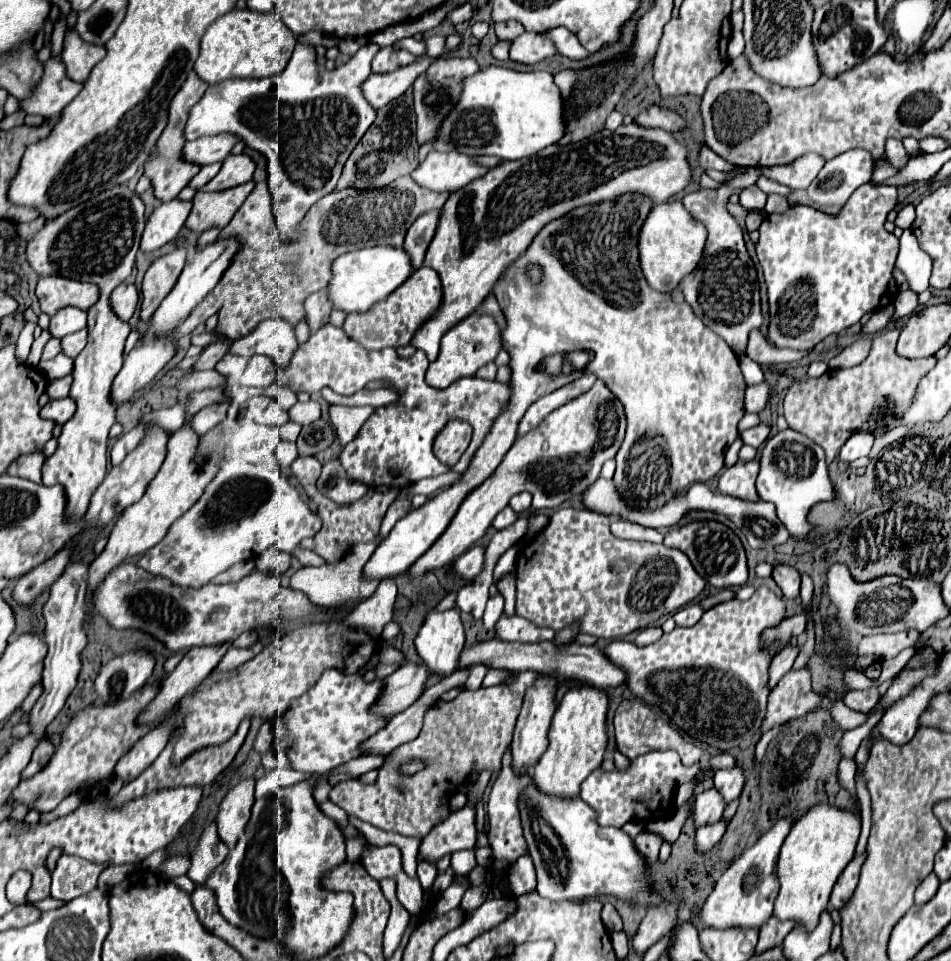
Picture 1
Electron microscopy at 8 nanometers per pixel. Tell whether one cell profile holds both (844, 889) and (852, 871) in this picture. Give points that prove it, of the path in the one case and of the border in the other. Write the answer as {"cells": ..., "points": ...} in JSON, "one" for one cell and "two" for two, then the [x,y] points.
{"cells":"one","points":[[846,879]]}

